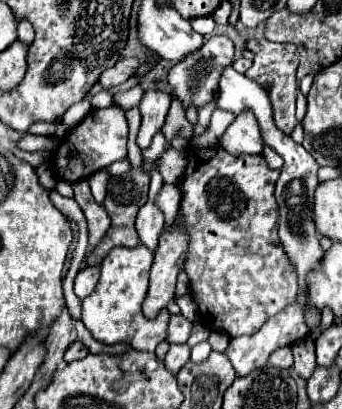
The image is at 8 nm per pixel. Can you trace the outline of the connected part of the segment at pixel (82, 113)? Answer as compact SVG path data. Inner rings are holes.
M84 97L82 101L74 103L62 117L62 122L66 124L66 127L76 127L91 112L92 103L90 103L90 97Z

